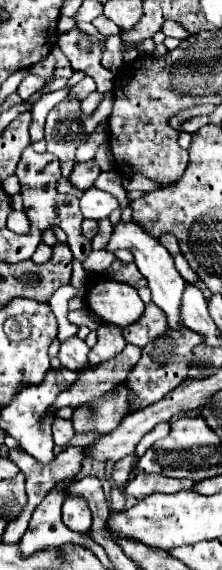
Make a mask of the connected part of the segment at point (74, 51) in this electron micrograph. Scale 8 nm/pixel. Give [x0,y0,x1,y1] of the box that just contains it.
[56,28,114,94]

